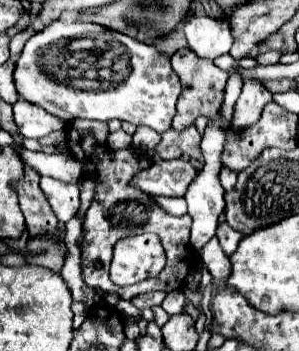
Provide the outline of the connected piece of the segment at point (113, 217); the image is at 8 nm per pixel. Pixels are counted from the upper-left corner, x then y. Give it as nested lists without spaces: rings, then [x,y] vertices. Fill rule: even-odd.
[[[74,119],[68,125],[68,147],[72,155],[84,163],[84,175],[94,177],[100,181],[96,195],[92,199],[92,205],[86,211],[84,217],[84,241],[82,241],[82,277],[86,285],[100,287],[102,291],[116,293],[120,299],[132,299],[140,293],[156,291],[156,289],[178,289],[184,285],[190,265],[196,261],[196,251],[188,245],[190,239],[190,215],[174,217],[160,209],[150,195],[142,193],[140,189],[130,187],[130,179],[140,169],[146,169],[150,165],[150,159],[146,153],[140,151],[140,155],[134,149],[118,149],[112,151],[106,145],[108,139],[108,127],[102,121],[86,121],[86,119]],[[86,143],[96,145],[96,149],[90,153],[86,151]],[[138,233],[156,233],[164,245],[166,251],[166,267],[162,271],[162,277],[158,279],[146,279],[132,287],[118,287],[110,281],[108,269],[110,269],[110,247],[122,237],[138,235]]]

